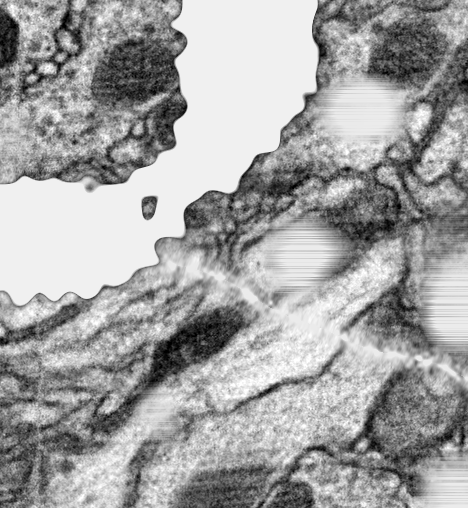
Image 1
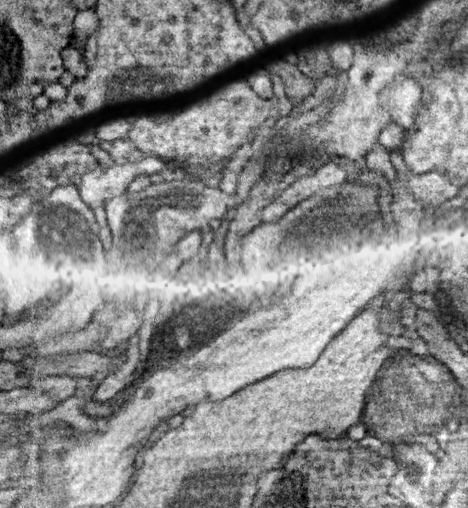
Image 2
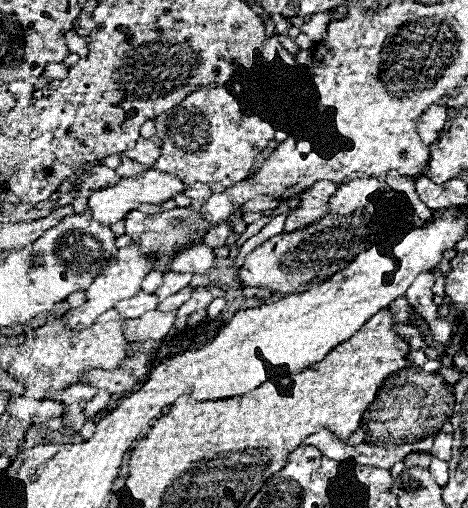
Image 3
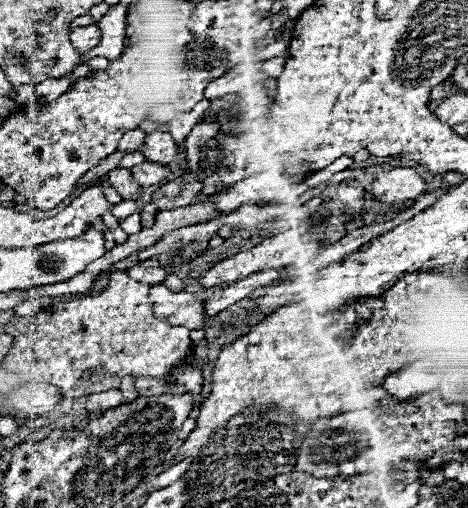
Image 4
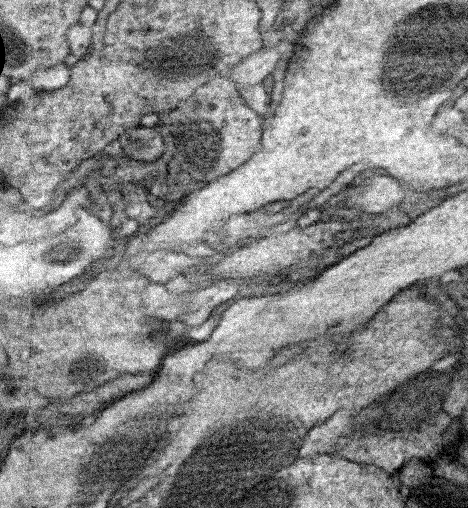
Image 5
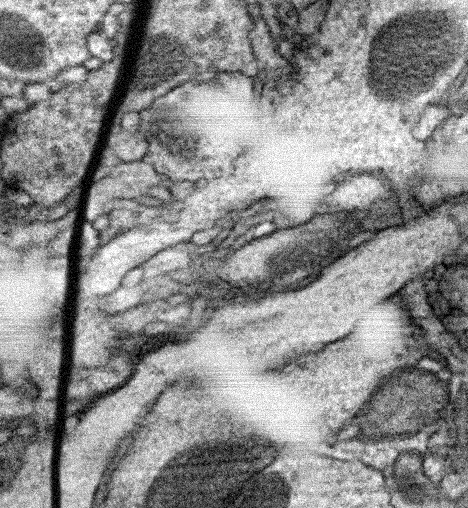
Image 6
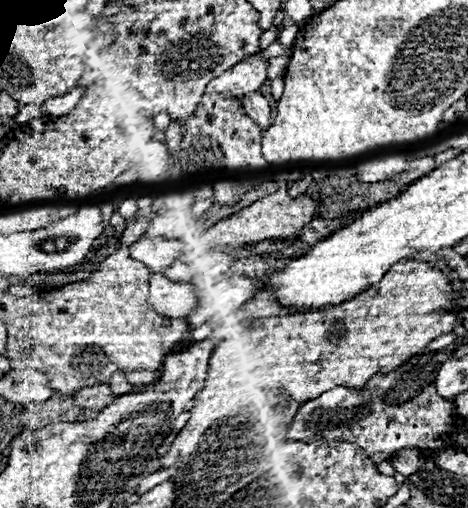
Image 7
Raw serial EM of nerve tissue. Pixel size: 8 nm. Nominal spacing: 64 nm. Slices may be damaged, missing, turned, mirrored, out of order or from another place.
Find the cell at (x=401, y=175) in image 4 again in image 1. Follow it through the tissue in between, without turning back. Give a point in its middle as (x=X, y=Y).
(x=332, y=195)

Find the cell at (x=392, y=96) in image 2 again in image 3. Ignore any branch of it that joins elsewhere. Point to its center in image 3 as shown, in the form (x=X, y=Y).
(x=430, y=127)

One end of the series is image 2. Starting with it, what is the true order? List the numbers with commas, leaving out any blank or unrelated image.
2, 1, 3, 6, 5, 7, 4

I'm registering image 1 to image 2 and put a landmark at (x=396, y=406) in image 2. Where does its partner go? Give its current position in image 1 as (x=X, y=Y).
(x=401, y=421)

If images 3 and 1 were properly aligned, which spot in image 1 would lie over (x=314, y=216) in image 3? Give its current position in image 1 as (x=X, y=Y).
(x=304, y=213)

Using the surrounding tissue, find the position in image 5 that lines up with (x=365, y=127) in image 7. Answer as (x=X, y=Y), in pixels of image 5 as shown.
(x=364, y=114)

